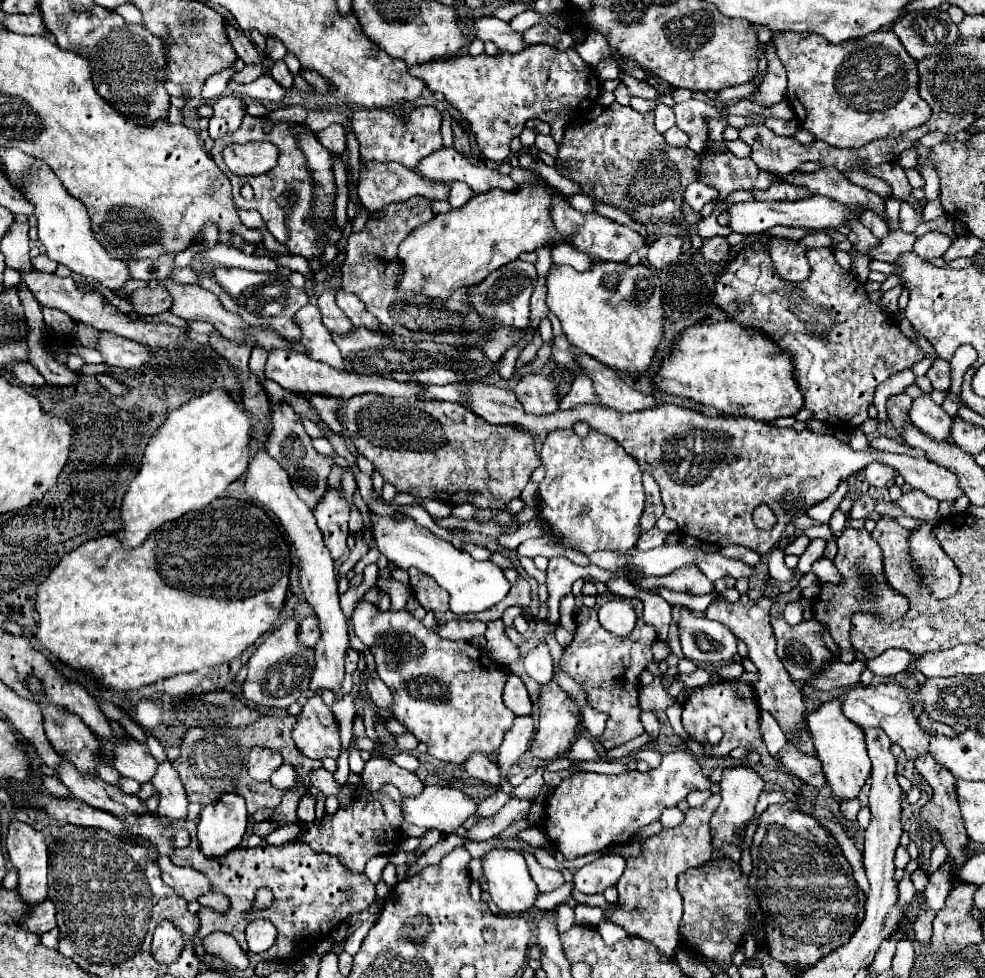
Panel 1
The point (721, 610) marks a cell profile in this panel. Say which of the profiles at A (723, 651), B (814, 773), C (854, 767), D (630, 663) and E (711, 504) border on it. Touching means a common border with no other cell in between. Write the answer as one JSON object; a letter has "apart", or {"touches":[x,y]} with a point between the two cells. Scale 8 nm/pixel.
{"A":{"touches":[724,625]},"B":{"touches":[804,752]},"C":{"touches":[809,734]},"D":"apart","E":"apart"}

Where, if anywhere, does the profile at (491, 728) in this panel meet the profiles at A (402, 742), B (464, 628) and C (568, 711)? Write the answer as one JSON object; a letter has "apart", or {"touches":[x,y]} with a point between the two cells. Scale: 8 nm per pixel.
{"A":{"touches":[414,735]},"B":{"touches":[449,639]},"C":"apart"}

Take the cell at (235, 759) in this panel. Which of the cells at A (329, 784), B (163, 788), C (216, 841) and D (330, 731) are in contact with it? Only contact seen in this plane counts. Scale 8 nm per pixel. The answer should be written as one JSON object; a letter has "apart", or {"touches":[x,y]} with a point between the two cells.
{"A":{"touches":[312,772]},"B":{"touches":[181,782]},"C":{"touches":[235,794]},"D":{"touches":[296,744]}}

